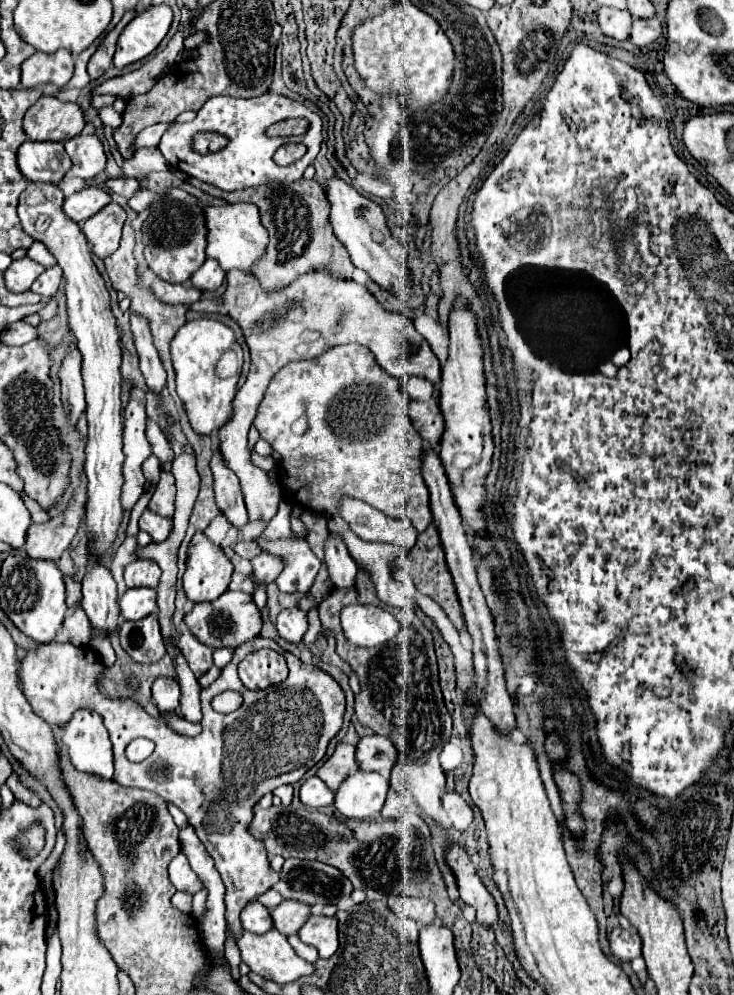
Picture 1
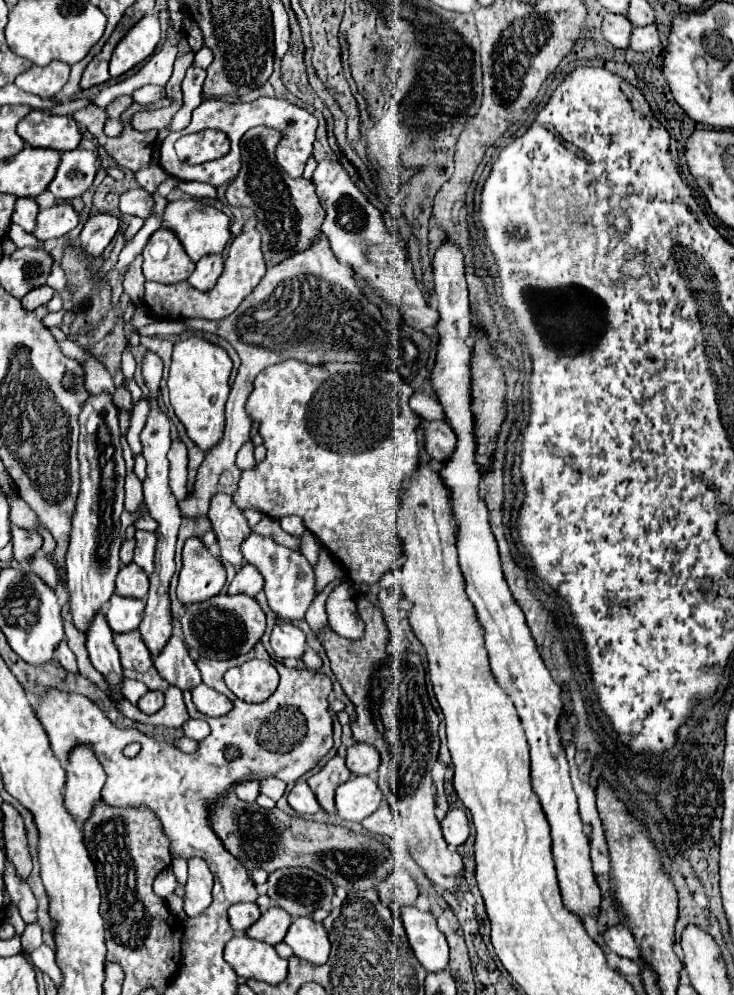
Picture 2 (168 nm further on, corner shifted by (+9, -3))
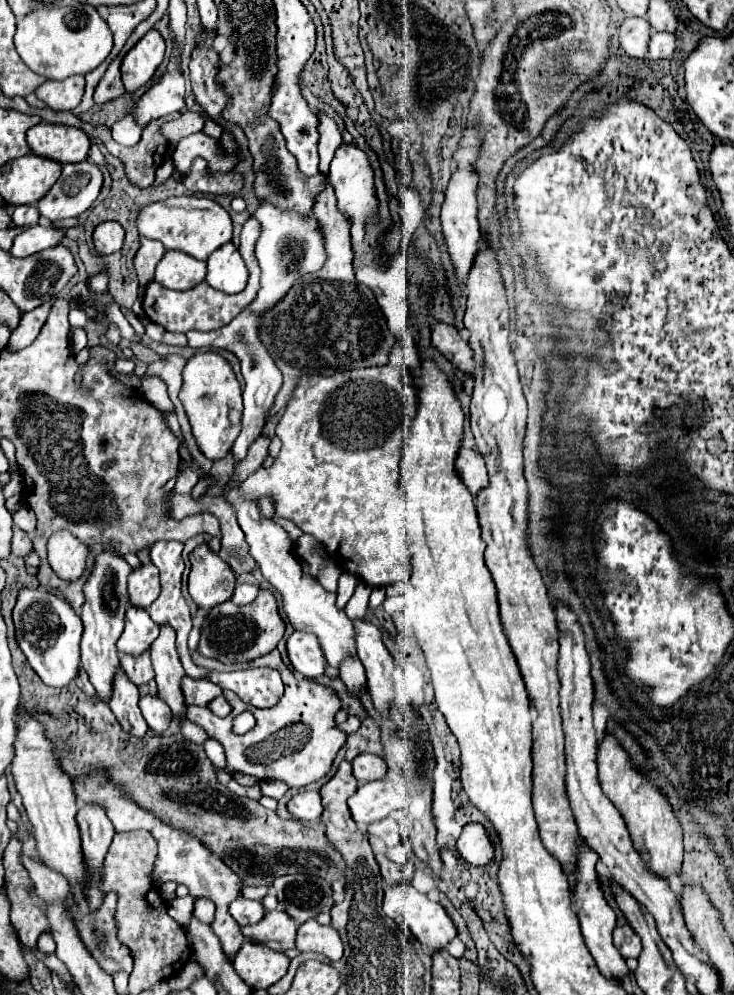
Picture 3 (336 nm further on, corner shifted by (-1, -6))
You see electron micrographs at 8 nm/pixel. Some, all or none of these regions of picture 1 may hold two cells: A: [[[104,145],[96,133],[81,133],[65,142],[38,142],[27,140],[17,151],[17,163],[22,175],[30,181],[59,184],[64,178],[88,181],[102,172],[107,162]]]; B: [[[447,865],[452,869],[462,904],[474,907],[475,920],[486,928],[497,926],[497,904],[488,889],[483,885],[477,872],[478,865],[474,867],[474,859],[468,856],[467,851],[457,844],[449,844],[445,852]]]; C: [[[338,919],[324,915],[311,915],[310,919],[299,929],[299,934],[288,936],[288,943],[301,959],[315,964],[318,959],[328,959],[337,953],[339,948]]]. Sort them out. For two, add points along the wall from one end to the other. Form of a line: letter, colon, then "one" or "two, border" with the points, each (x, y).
A: two, border (63, 142), (65, 153), (72, 164), (64, 175), (65, 177)
B: one
C: two, border (299, 934), (298, 936), (304, 942), (311, 944), (315, 948), (320, 958)

